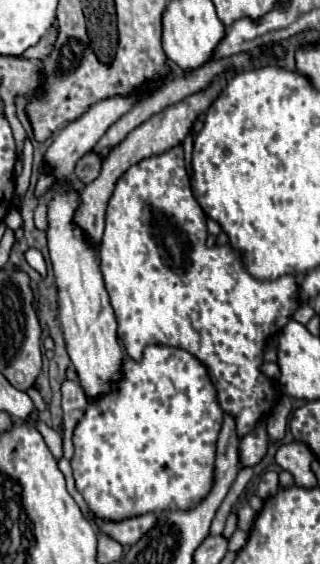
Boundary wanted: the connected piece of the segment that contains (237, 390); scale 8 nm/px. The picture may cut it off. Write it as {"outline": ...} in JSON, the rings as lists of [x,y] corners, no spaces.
{"outline":[[[175,146],[173,150],[165,152],[165,154],[159,154],[159,156],[151,156],[151,158],[145,158],[141,160],[139,164],[131,166],[125,176],[117,182],[115,186],[115,192],[109,200],[109,206],[107,206],[107,218],[105,218],[105,234],[103,234],[103,242],[99,246],[99,258],[101,258],[101,274],[103,274],[103,280],[105,280],[105,288],[109,292],[109,298],[111,298],[111,306],[115,310],[115,318],[117,318],[117,324],[119,324],[119,338],[125,346],[125,352],[131,360],[141,360],[143,356],[143,350],[149,346],[149,344],[163,344],[163,346],[173,346],[173,348],[183,348],[187,350],[189,354],[193,354],[209,372],[211,376],[211,382],[217,390],[217,402],[221,406],[221,410],[225,414],[229,414],[233,420],[235,420],[235,430],[237,430],[237,436],[243,438],[247,436],[249,432],[255,430],[255,426],[261,422],[261,418],[267,416],[267,412],[277,404],[279,400],[279,390],[275,388],[273,380],[269,380],[263,372],[261,372],[261,364],[263,364],[263,348],[267,344],[267,338],[271,336],[277,336],[285,326],[287,322],[293,318],[295,310],[299,308],[299,284],[295,280],[295,276],[287,274],[285,278],[279,278],[279,280],[271,280],[271,282],[263,282],[263,280],[255,280],[245,264],[243,264],[243,258],[241,258],[241,252],[235,250],[235,248],[209,248],[205,244],[207,240],[207,216],[205,212],[201,210],[199,202],[195,200],[193,192],[191,192],[191,182],[189,182],[189,176],[187,176],[187,170],[185,170],[185,158],[183,158],[183,146]]]}

